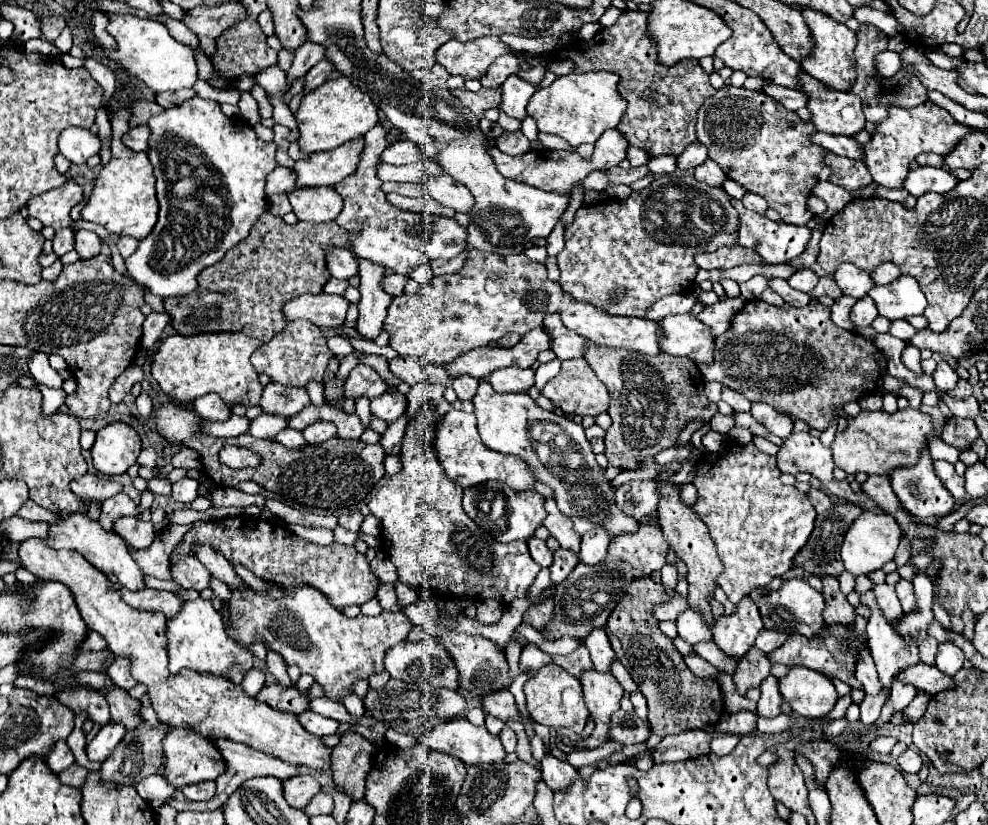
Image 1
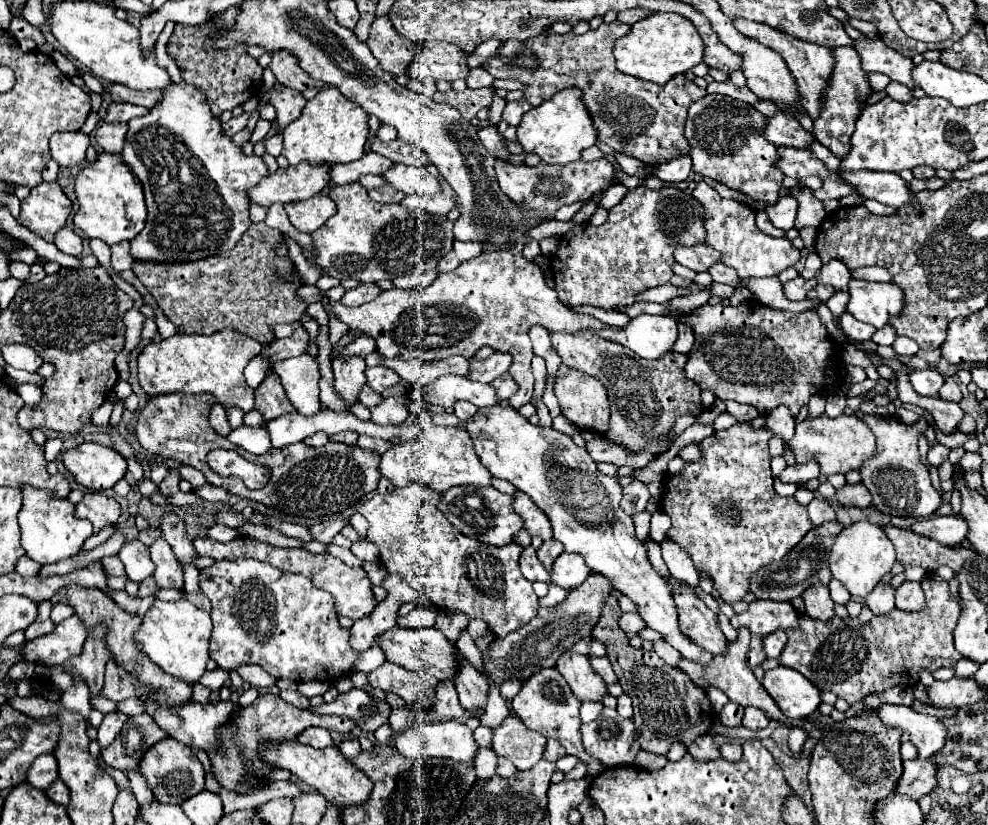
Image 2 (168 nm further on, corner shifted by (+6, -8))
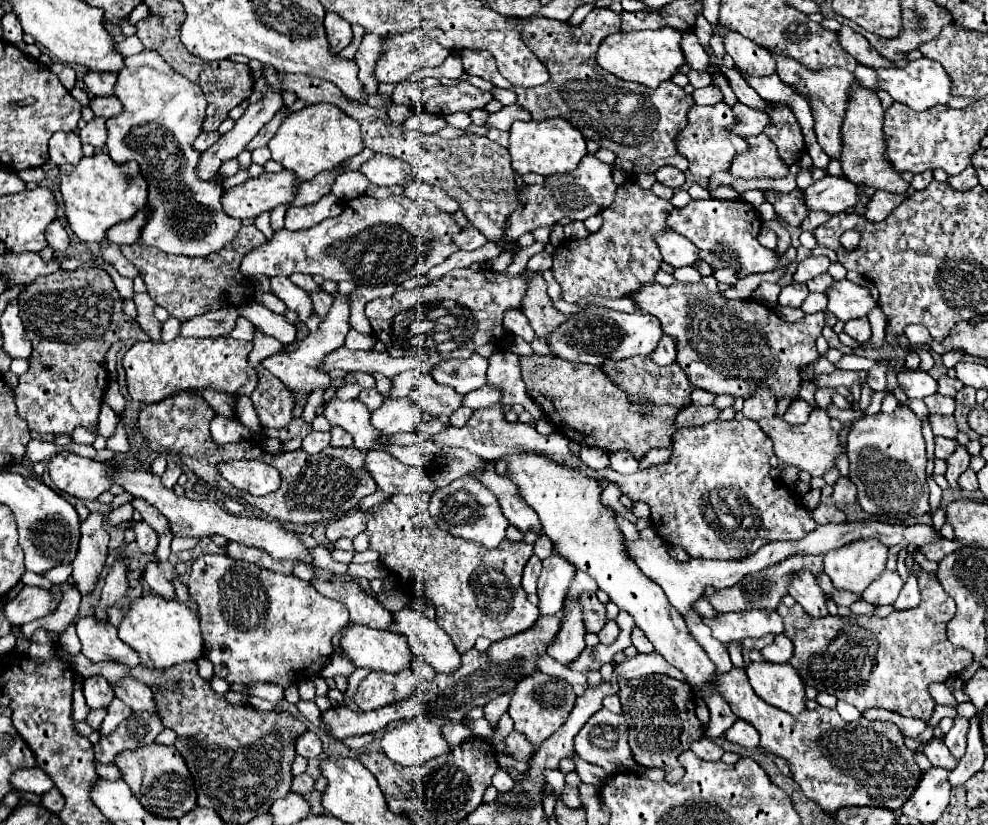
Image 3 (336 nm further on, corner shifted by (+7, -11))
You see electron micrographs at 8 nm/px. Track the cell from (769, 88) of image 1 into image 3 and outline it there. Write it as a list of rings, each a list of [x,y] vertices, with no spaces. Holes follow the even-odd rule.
[[[711,83],[711,85],[703,87],[703,89],[695,89],[693,99],[699,105],[715,105],[717,101],[723,101],[723,93],[721,93],[721,89],[717,85]]]

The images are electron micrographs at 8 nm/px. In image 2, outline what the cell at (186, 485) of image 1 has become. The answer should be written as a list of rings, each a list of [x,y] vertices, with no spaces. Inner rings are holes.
[[[170,468],[168,476],[158,484],[158,490],[164,494],[164,496],[172,496],[178,492],[178,482],[180,482],[180,474],[176,468]]]

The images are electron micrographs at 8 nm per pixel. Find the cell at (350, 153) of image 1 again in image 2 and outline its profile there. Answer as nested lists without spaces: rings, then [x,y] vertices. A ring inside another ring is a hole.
[[[298,164],[288,166],[286,170],[276,170],[274,174],[262,178],[254,188],[248,190],[250,204],[270,206],[274,202],[298,202],[306,200],[324,190],[328,182],[330,166],[312,166]]]

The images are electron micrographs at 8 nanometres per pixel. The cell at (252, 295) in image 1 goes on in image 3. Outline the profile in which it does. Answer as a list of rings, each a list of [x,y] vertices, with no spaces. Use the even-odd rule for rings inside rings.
[[[241,227],[239,235],[235,237],[235,243],[227,245],[223,251],[213,253],[209,257],[181,257],[181,255],[167,255],[163,251],[157,251],[153,247],[143,245],[121,245],[121,253],[139,269],[141,279],[147,285],[147,293],[151,299],[165,307],[171,317],[177,317],[179,321],[189,321],[193,317],[205,315],[211,311],[213,301],[223,301],[231,307],[241,307],[253,301],[251,291],[253,281],[249,275],[243,277],[239,271],[243,255],[247,251],[253,251],[255,247],[261,247],[267,241],[267,237],[257,227]]]

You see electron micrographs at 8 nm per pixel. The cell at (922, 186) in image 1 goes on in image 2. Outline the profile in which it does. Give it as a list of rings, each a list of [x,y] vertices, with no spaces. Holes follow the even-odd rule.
[[[844,170],[844,172],[840,172],[840,178],[846,184],[854,186],[858,196],[862,196],[862,198],[872,198],[872,200],[878,200],[878,202],[894,206],[894,208],[910,204],[912,192],[908,190],[908,184],[898,174]]]

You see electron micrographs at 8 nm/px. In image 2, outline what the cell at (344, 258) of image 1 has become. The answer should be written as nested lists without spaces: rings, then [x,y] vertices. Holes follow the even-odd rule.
[[[277,202],[272,204],[272,206],[268,208],[268,216],[266,216],[264,222],[266,222],[268,226],[280,230],[284,236],[290,236],[290,238],[292,238],[296,244],[300,244],[302,248],[308,248],[308,240],[310,240],[310,236],[298,232],[298,230],[290,224],[283,203]]]

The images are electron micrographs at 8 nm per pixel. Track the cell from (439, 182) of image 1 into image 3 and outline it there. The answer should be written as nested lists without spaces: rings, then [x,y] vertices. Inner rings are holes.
[[[373,155],[363,167],[361,173],[373,183],[381,187],[393,187],[393,185],[403,185],[407,187],[407,179],[411,175],[411,167],[403,163],[401,159],[387,157],[387,155]]]

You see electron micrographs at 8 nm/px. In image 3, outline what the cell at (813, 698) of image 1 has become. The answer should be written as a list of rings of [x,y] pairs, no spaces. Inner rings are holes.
[[[749,663],[747,677],[753,691],[789,715],[805,711],[805,683],[789,663]]]

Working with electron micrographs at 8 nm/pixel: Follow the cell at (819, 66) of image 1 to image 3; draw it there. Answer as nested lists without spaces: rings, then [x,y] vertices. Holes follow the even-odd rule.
[[[857,79],[851,85],[849,91],[849,101],[847,101],[847,111],[843,117],[841,125],[841,167],[843,175],[847,175],[853,183],[875,187],[875,189],[885,189],[893,193],[907,193],[909,183],[901,179],[901,173],[891,169],[889,161],[885,161],[883,151],[885,151],[885,139],[883,139],[883,107],[875,91],[863,87]]]

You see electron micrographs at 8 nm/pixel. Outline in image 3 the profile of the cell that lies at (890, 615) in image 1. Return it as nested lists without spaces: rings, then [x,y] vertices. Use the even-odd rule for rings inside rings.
[[[883,571],[865,591],[863,591],[863,599],[871,605],[893,605],[899,591],[903,587],[903,581],[899,577],[899,573],[895,571]]]

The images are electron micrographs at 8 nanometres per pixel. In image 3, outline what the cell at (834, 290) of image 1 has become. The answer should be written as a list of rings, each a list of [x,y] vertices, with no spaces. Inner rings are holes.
[[[823,273],[811,281],[807,281],[807,287],[811,293],[827,293],[827,289],[833,285],[833,277],[829,273]]]

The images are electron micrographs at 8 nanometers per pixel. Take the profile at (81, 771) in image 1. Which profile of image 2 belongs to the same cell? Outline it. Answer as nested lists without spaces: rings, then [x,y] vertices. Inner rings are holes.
[[[56,780],[48,790],[46,790],[46,796],[54,802],[54,804],[62,804],[62,806],[68,806],[68,788],[62,780]]]

